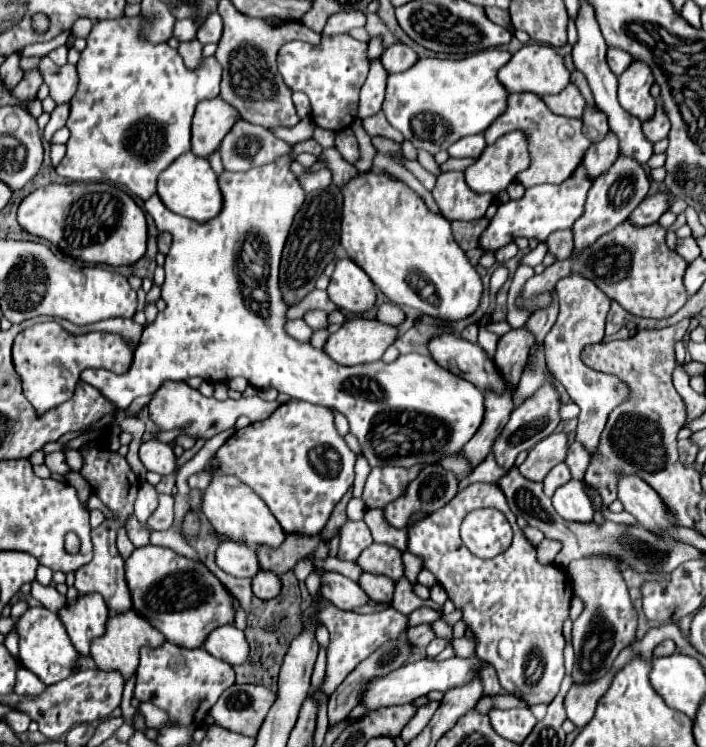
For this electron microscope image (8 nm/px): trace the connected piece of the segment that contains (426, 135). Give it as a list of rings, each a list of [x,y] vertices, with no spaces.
[[[484,50],[462,58],[420,58],[408,72],[390,74],[382,112],[416,148],[436,154],[448,150],[456,140],[482,134],[504,114],[508,92],[498,82],[498,70],[510,60],[504,50]]]

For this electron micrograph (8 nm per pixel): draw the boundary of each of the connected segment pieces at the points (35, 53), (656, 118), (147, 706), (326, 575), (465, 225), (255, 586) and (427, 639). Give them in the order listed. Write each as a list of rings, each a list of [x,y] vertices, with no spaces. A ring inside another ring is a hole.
[[[62,32],[58,38],[52,38],[49,42],[46,43],[35,43],[25,46],[22,50],[19,51],[21,58],[23,57],[41,57],[47,55],[52,50],[66,44],[70,32]]]
[[[658,102],[656,104],[656,112],[652,116],[652,120],[646,120],[642,124],[642,130],[646,134],[646,138],[650,142],[658,142],[662,138],[668,136],[668,130],[670,130],[670,120],[668,120],[668,114],[664,112],[664,106]]]
[[[141,702],[138,710],[145,716],[146,728],[158,729],[164,726],[168,721],[168,714],[151,702]]]
[[[322,572],[320,582],[322,598],[334,604],[340,610],[352,610],[356,606],[368,604],[368,596],[358,586],[358,582],[338,574],[338,572]]]
[[[480,218],[476,222],[451,222],[451,228],[456,242],[464,250],[474,250],[478,248],[480,236],[488,224],[490,224],[490,218]]]
[[[260,570],[254,578],[252,578],[252,592],[256,598],[260,600],[270,600],[276,598],[280,594],[280,578],[274,572],[266,572]]]
[[[418,624],[418,626],[408,628],[408,640],[412,642],[412,646],[416,644],[418,650],[424,650],[434,638],[436,634],[432,630],[432,624]]]

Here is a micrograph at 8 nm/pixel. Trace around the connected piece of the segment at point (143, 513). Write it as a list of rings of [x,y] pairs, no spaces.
[[[144,482],[140,486],[140,492],[138,492],[138,498],[134,504],[134,514],[140,522],[146,522],[148,516],[154,512],[154,508],[156,508],[156,488],[150,486],[148,482]]]

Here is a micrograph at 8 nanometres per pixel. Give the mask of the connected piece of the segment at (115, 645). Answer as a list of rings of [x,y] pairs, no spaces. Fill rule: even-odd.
[[[128,610],[124,614],[112,614],[106,622],[106,634],[102,638],[96,638],[92,642],[92,658],[96,662],[96,666],[100,670],[120,670],[124,680],[128,680],[130,676],[134,676],[136,668],[138,668],[138,658],[140,658],[140,648],[142,646],[150,646],[150,648],[158,648],[160,644],[164,644],[164,636],[152,628],[148,624],[148,620],[144,620],[142,616],[136,616],[134,610]]]

